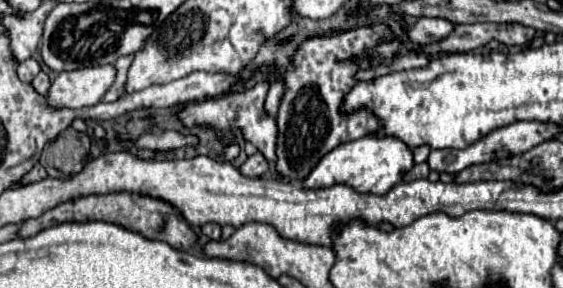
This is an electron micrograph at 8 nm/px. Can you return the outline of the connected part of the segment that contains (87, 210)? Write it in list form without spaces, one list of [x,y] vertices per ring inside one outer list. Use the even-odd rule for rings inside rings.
[[[112,193],[112,195],[88,195],[88,197],[80,197],[68,203],[62,203],[50,211],[46,211],[44,215],[36,217],[36,219],[28,219],[20,225],[18,229],[18,237],[26,239],[32,237],[36,233],[40,233],[42,229],[48,229],[52,225],[60,225],[66,221],[106,221],[106,223],[114,223],[120,225],[128,231],[140,233],[142,237],[150,239],[150,241],[164,241],[168,245],[172,245],[178,251],[190,251],[190,247],[196,243],[196,235],[192,233],[188,221],[182,217],[182,213],[168,205],[166,201],[160,199],[152,199],[152,197],[142,197],[142,195],[134,195],[134,193]]]

